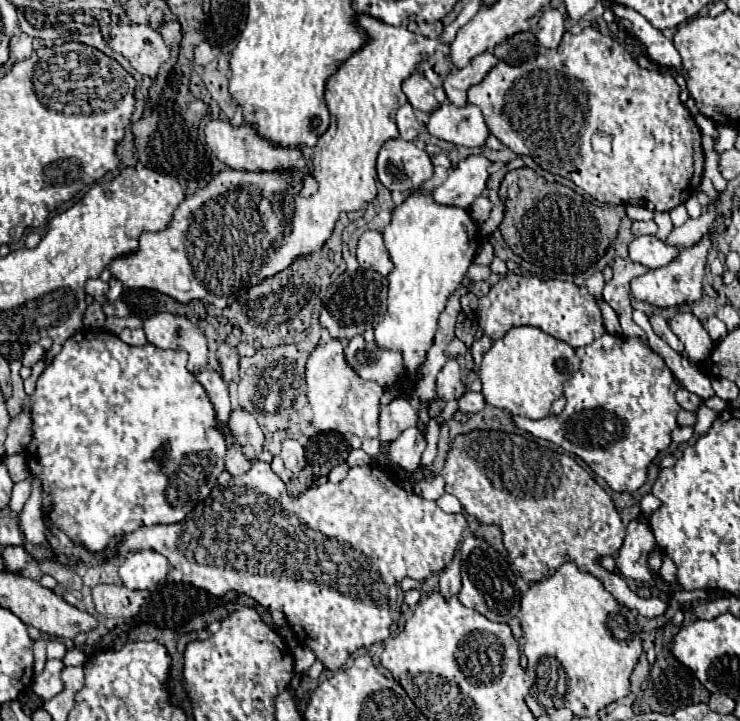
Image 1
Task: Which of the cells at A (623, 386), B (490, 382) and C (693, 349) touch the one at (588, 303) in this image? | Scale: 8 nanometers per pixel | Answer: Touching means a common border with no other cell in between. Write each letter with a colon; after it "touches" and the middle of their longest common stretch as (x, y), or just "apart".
A: touches (591, 341)
B: touches (540, 329)
C: apart

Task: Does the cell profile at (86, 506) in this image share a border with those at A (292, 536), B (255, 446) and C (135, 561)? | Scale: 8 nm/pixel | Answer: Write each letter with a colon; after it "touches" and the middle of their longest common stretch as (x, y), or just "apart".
A: touches (160, 523)
B: touches (228, 434)
C: apart

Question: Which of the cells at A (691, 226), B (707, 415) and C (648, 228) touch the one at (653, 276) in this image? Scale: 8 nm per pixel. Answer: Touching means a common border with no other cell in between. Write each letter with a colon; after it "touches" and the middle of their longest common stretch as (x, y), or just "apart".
A: touches (695, 243)
B: apart
C: apart

